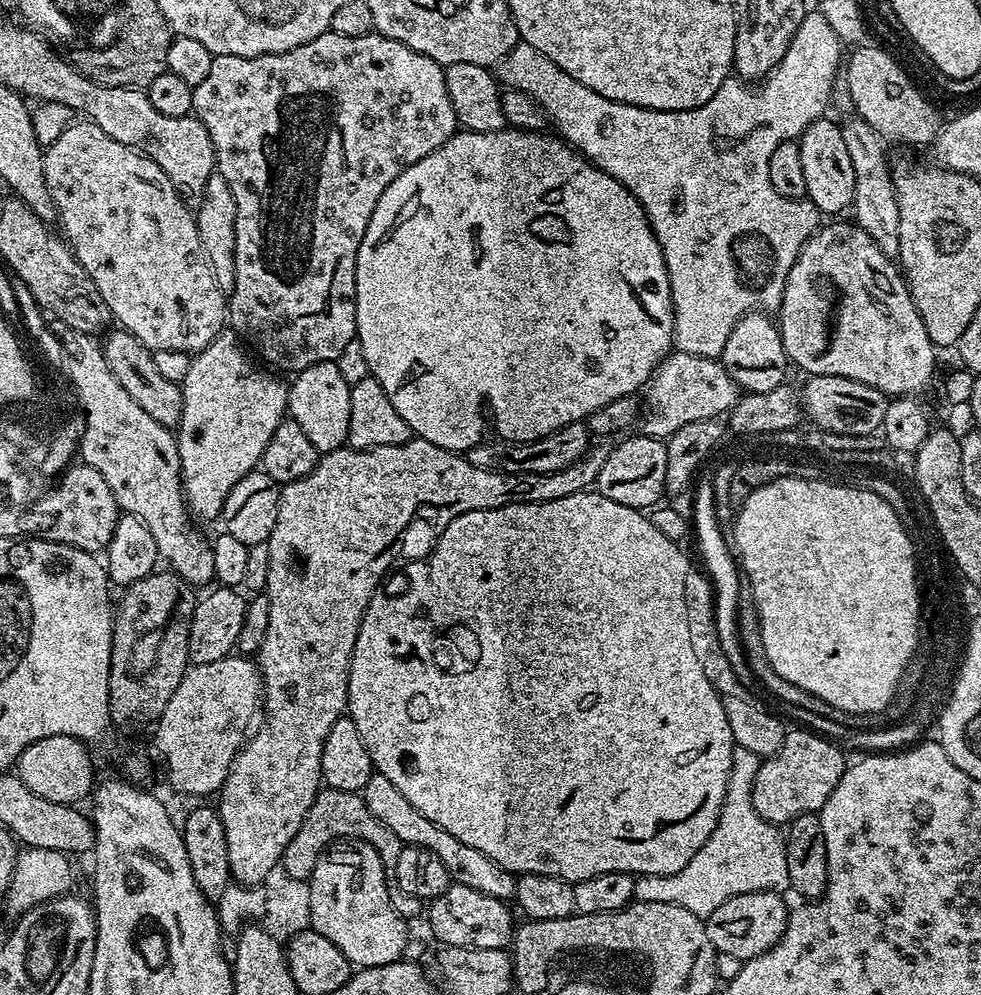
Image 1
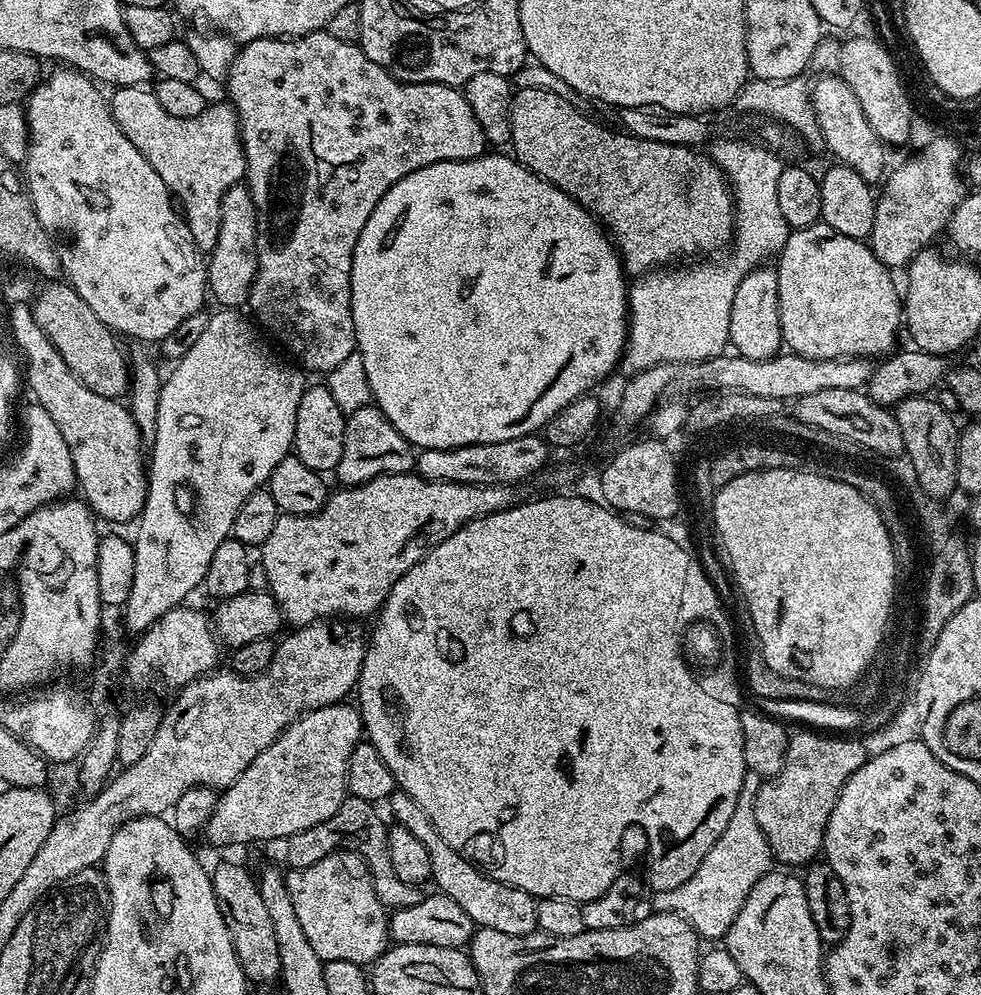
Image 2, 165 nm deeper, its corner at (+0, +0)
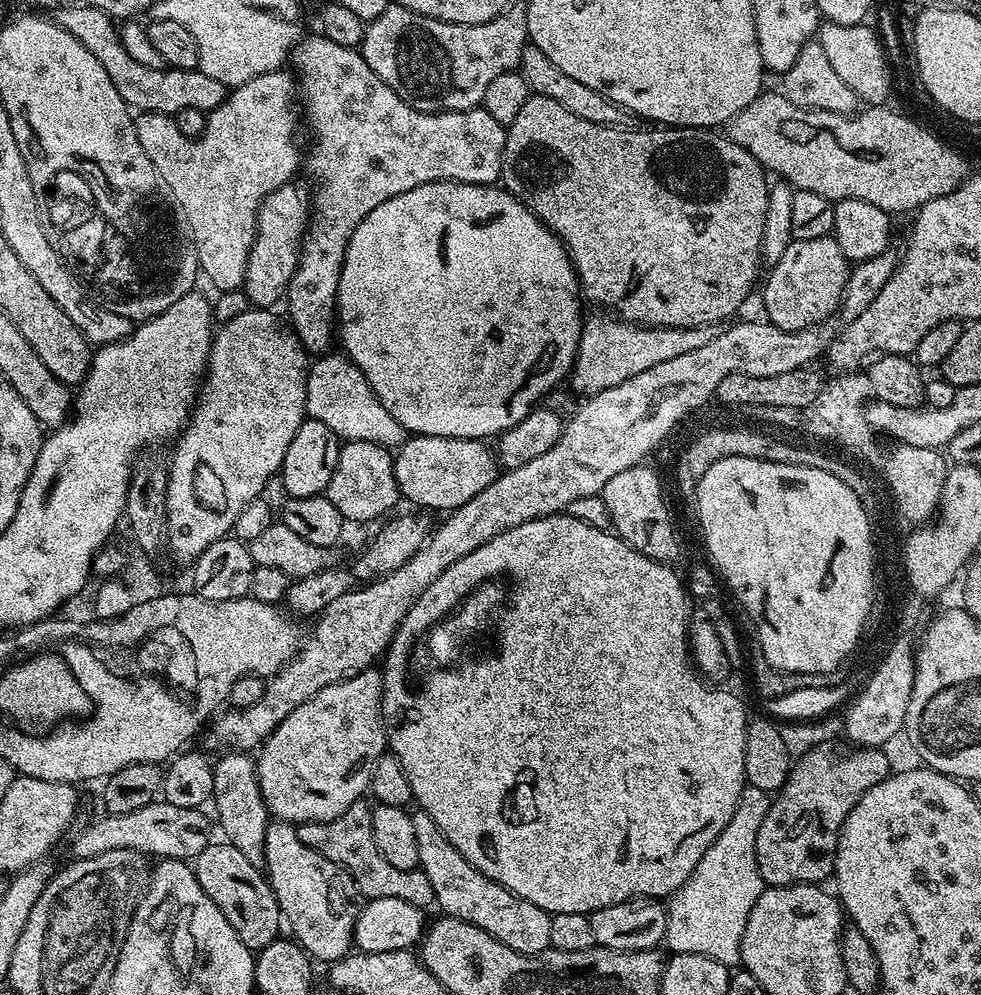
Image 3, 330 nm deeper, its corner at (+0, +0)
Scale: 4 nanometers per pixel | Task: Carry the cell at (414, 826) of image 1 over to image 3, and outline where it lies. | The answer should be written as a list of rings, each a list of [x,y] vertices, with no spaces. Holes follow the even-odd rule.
[[[416,810],[412,812],[414,835],[418,837],[418,858],[420,871],[430,878],[430,886],[434,886],[435,903],[440,904],[440,912],[445,916],[453,916],[459,920],[470,922],[486,934],[498,938],[510,950],[518,950],[527,956],[544,952],[550,947],[550,922],[552,916],[546,910],[534,906],[534,902],[526,902],[518,898],[510,890],[506,890],[498,882],[494,882],[486,874],[482,874],[438,830],[434,818],[430,814]]]

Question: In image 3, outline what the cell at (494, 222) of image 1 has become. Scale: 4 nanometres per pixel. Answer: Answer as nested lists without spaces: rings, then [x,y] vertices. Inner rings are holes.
[[[435,180],[426,182],[422,186],[414,186],[414,190],[406,190],[406,194],[398,194],[382,206],[374,206],[366,218],[362,218],[360,225],[354,230],[354,234],[348,243],[346,258],[342,266],[342,274],[338,282],[338,294],[336,295],[336,307],[338,309],[338,340],[344,343],[343,351],[349,360],[355,364],[362,374],[366,374],[366,382],[374,390],[374,394],[394,414],[394,418],[404,428],[405,433],[415,434],[417,436],[441,436],[442,438],[466,438],[467,440],[484,440],[499,437],[500,433],[510,430],[510,426],[518,426],[526,414],[530,414],[532,409],[537,407],[543,401],[544,397],[561,383],[560,380],[569,375],[572,365],[576,363],[576,351],[580,345],[580,334],[582,331],[582,319],[580,320],[580,304],[582,305],[582,293],[577,287],[578,281],[576,272],[572,268],[572,259],[568,257],[568,251],[565,250],[563,242],[547,228],[547,226],[533,214],[525,204],[518,198],[514,198],[502,186],[493,186],[490,184],[467,184],[466,182],[454,182],[453,180]]]

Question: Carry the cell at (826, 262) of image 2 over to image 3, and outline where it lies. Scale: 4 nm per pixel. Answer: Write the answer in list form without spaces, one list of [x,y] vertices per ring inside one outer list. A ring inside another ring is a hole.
[[[823,236],[822,238],[810,238],[809,240],[793,240],[790,246],[786,246],[786,254],[782,254],[782,258],[778,258],[778,262],[771,265],[768,281],[764,284],[764,312],[767,323],[778,326],[782,330],[801,331],[803,328],[811,328],[813,325],[819,325],[821,322],[827,321],[827,316],[837,311],[840,307],[840,295],[844,292],[844,287],[848,281],[848,273],[850,271],[850,261],[842,254],[842,250],[838,246],[838,242],[832,236]]]

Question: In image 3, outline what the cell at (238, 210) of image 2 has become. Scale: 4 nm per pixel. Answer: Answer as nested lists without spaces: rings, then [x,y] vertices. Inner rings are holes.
[[[289,182],[271,192],[256,212],[256,237],[242,285],[251,307],[275,309],[275,304],[285,299],[288,283],[300,261],[300,245],[310,223],[310,196],[294,185]]]

